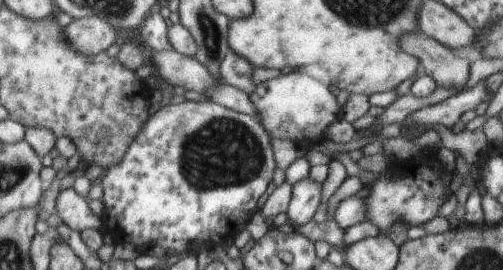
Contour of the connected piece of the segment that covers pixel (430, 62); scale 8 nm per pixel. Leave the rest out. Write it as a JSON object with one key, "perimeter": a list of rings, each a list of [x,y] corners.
{"perimeter":[[[419,30],[405,33],[399,39],[401,49],[419,59],[421,71],[439,87],[461,89],[467,79],[471,64],[463,57],[453,55],[451,48],[427,37]]]}

